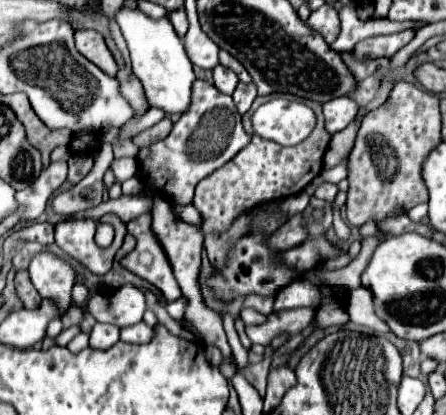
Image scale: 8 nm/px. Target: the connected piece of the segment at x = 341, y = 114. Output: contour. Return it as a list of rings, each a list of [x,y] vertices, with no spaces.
[[[341,96],[337,100],[329,100],[323,104],[323,116],[325,116],[325,130],[329,134],[335,134],[339,130],[343,130],[347,124],[353,122],[357,114],[357,104],[347,98]]]

